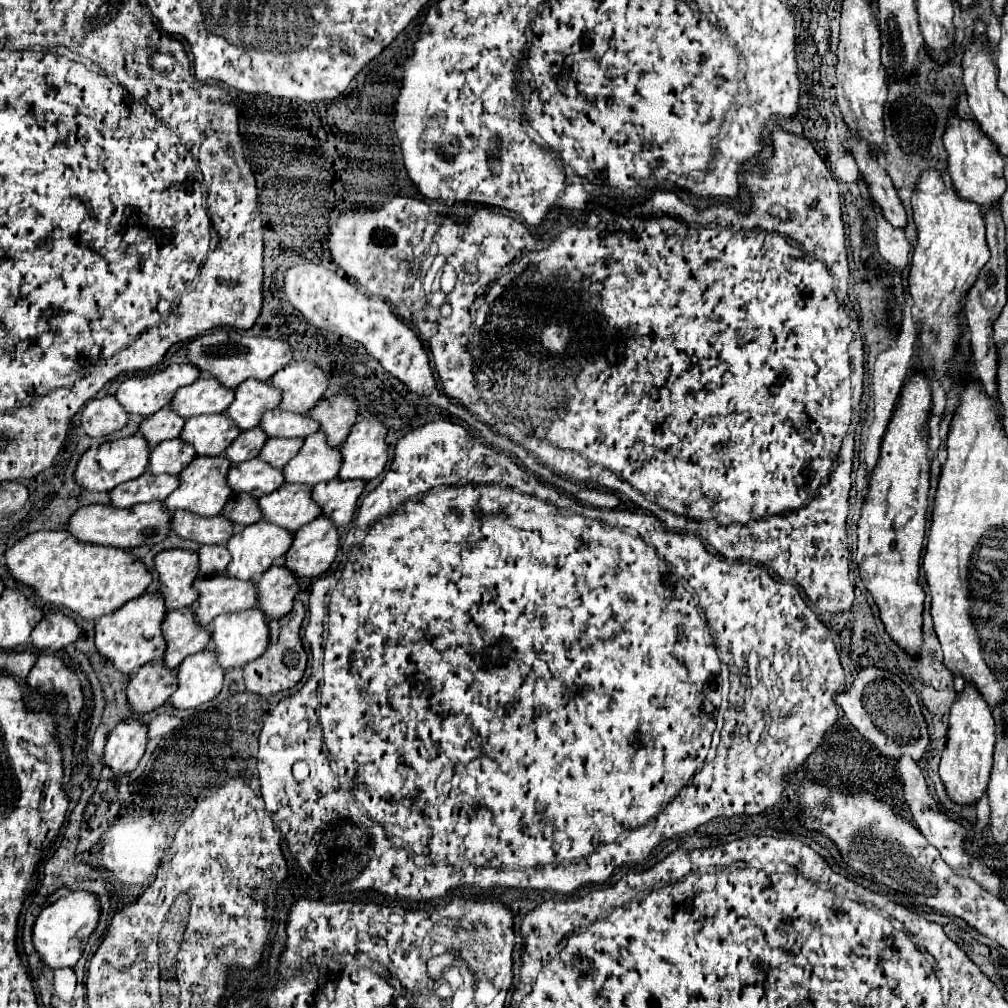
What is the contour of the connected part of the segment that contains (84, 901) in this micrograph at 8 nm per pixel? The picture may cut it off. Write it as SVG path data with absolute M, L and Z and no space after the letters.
M76 891L60 897L56 903L48 905L36 919L32 927L32 943L38 951L42 963L50 969L62 969L62 967L74 967L78 959L82 957L82 949L90 937L90 933L96 927L100 915L100 907L96 903L96 897L92 893Z

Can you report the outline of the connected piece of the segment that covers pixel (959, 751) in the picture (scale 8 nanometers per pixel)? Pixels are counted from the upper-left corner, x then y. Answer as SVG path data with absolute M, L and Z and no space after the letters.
M970 683L956 695L956 701L950 711L950 727L948 741L940 761L940 779L946 785L948 795L960 805L976 803L986 791L990 769L992 769L992 751L996 741L996 723L992 719L992 711L984 697Z

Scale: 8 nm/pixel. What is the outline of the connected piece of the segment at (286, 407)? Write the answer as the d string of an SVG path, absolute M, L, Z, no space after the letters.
M292 361L288 367L272 375L268 383L282 391L278 409L298 415L308 413L322 399L328 387L326 375L312 361Z

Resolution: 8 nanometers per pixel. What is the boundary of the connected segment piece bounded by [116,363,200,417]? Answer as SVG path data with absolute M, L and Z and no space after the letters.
M190 363L168 365L154 375L124 381L116 391L116 399L128 413L150 417L170 403L176 389L194 383L198 377L200 373Z

